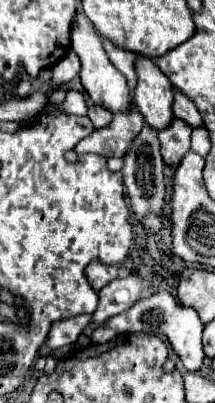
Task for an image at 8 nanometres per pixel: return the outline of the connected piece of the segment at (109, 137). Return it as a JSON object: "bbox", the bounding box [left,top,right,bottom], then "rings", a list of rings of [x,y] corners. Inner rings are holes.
{"bbox":[75,104,141,158],"rings":[[[131,104],[129,112],[119,112],[113,116],[113,122],[107,128],[99,128],[87,138],[83,138],[75,152],[77,154],[101,154],[105,158],[117,156],[123,158],[131,148],[133,140],[141,132],[141,114],[135,104]]]}

